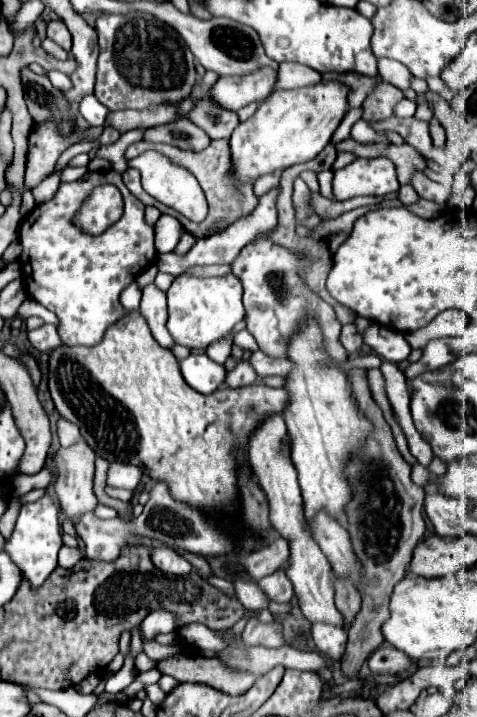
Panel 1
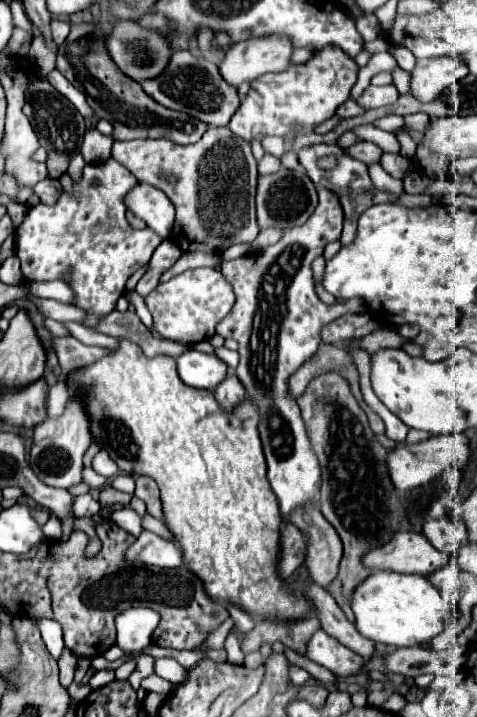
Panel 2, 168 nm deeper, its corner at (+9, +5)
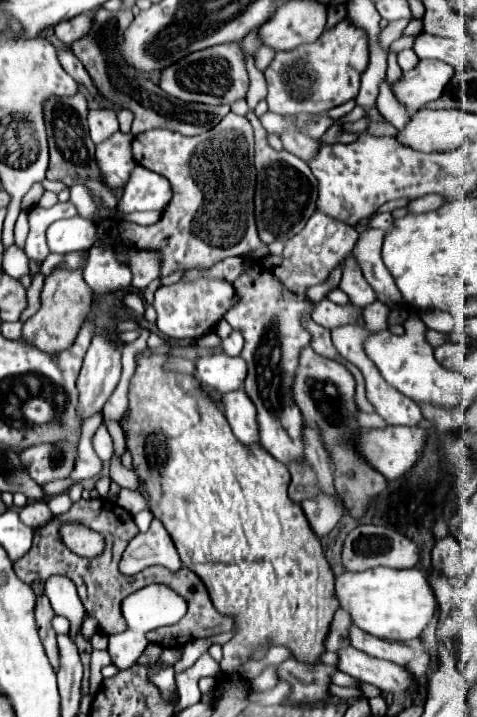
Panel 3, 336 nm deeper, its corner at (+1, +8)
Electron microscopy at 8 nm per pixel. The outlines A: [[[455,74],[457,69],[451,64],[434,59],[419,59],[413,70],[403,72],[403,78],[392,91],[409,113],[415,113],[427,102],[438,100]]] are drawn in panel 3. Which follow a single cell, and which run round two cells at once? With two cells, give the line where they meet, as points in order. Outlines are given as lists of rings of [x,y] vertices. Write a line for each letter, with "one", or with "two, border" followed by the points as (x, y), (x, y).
A: one

